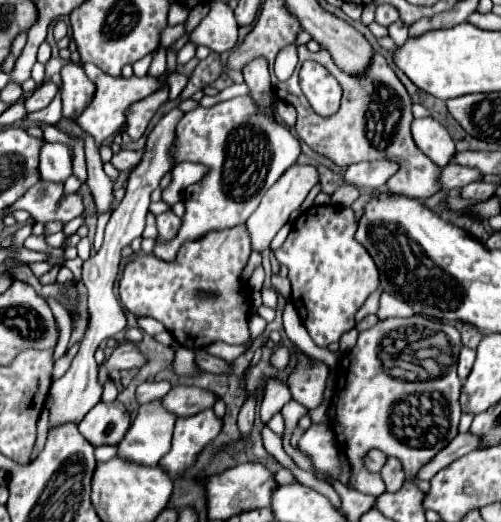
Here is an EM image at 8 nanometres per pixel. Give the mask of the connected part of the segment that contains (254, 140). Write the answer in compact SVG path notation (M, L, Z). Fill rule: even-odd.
M250 96L218 102L210 108L196 108L178 122L174 138L174 164L182 160L200 162L210 168L204 180L188 186L184 192L186 212L182 226L170 242L158 240L155 217L148 212L143 238L154 238L154 250L164 250L164 260L174 260L186 240L196 240L210 230L242 224L258 208L262 194L294 164L300 156L300 142L286 126L272 116L258 116L258 104Z

